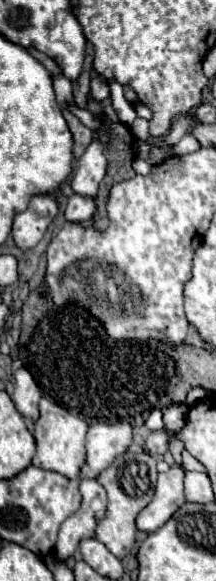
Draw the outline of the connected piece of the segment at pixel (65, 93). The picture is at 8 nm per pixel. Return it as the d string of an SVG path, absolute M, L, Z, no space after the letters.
M59 75L53 79L53 87L55 87L55 95L59 103L67 103L67 105L75 105L75 99L71 95L71 81L65 75Z

